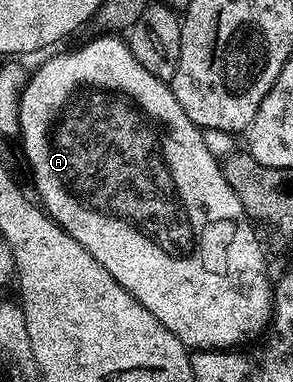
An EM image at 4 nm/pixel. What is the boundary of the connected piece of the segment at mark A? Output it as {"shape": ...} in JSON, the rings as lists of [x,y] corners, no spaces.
{"shape":[[[101,34],[94,40],[89,40],[86,44],[81,44],[78,48],[73,48],[70,52],[61,52],[58,56],[53,56],[50,60],[45,60],[37,69],[32,69],[31,75],[25,84],[25,88],[20,94],[18,102],[19,112],[19,141],[21,148],[25,151],[25,160],[29,163],[29,172],[33,175],[33,188],[37,191],[36,199],[40,207],[44,209],[46,215],[54,220],[64,232],[123,290],[127,290],[144,308],[151,310],[171,334],[175,334],[190,350],[233,350],[238,347],[248,336],[260,337],[268,329],[273,319],[273,290],[274,285],[269,284],[269,268],[265,265],[265,252],[261,249],[261,244],[257,241],[258,229],[254,221],[249,219],[249,215],[243,210],[243,202],[235,198],[235,190],[225,177],[225,169],[213,157],[211,150],[207,150],[205,133],[197,127],[191,118],[179,106],[175,98],[172,87],[166,81],[155,78],[151,70],[135,58],[135,54],[129,49],[128,43],[121,40],[117,34]]]}

